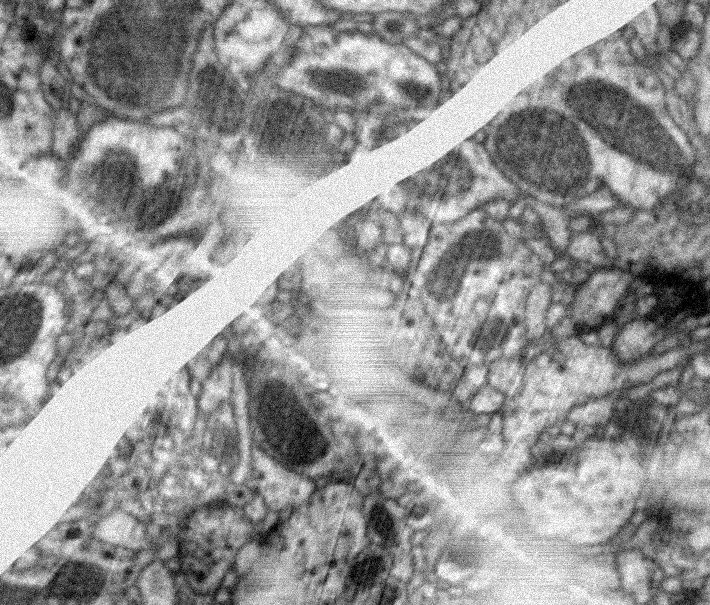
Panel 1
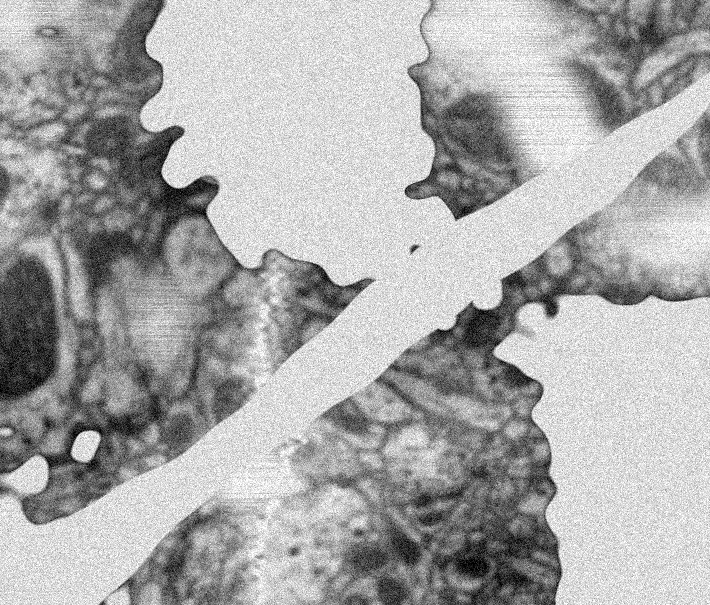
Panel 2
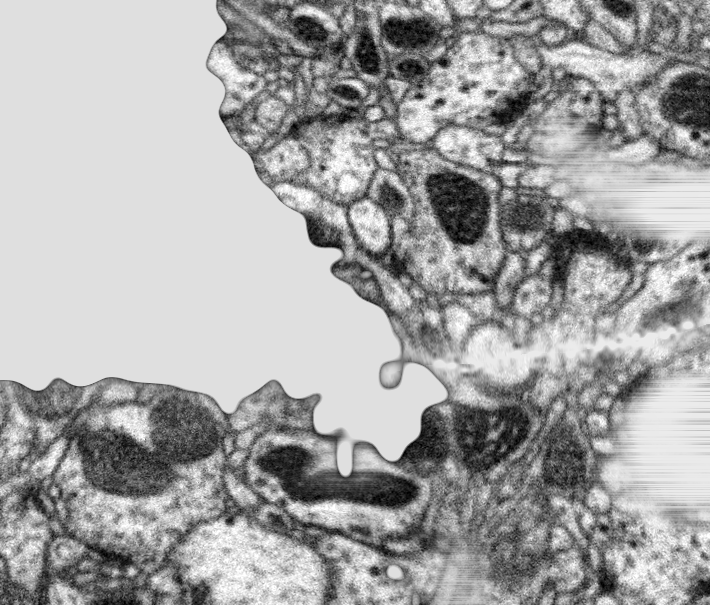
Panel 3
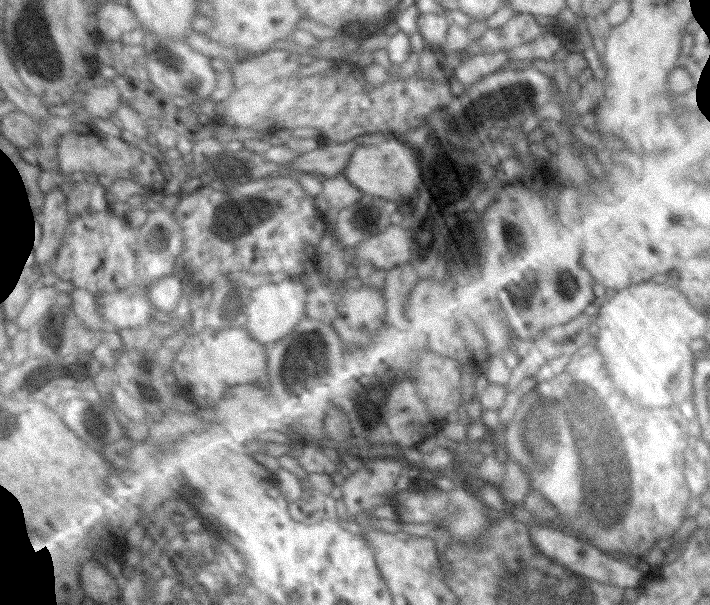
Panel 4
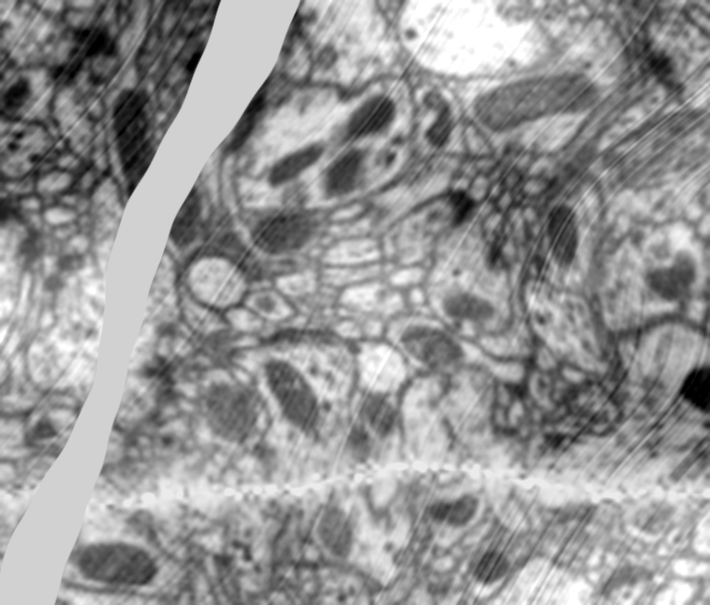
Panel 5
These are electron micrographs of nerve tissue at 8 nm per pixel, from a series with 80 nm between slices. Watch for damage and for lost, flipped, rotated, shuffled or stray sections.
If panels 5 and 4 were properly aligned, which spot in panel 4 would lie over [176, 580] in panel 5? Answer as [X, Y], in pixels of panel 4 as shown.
[50, 101]

